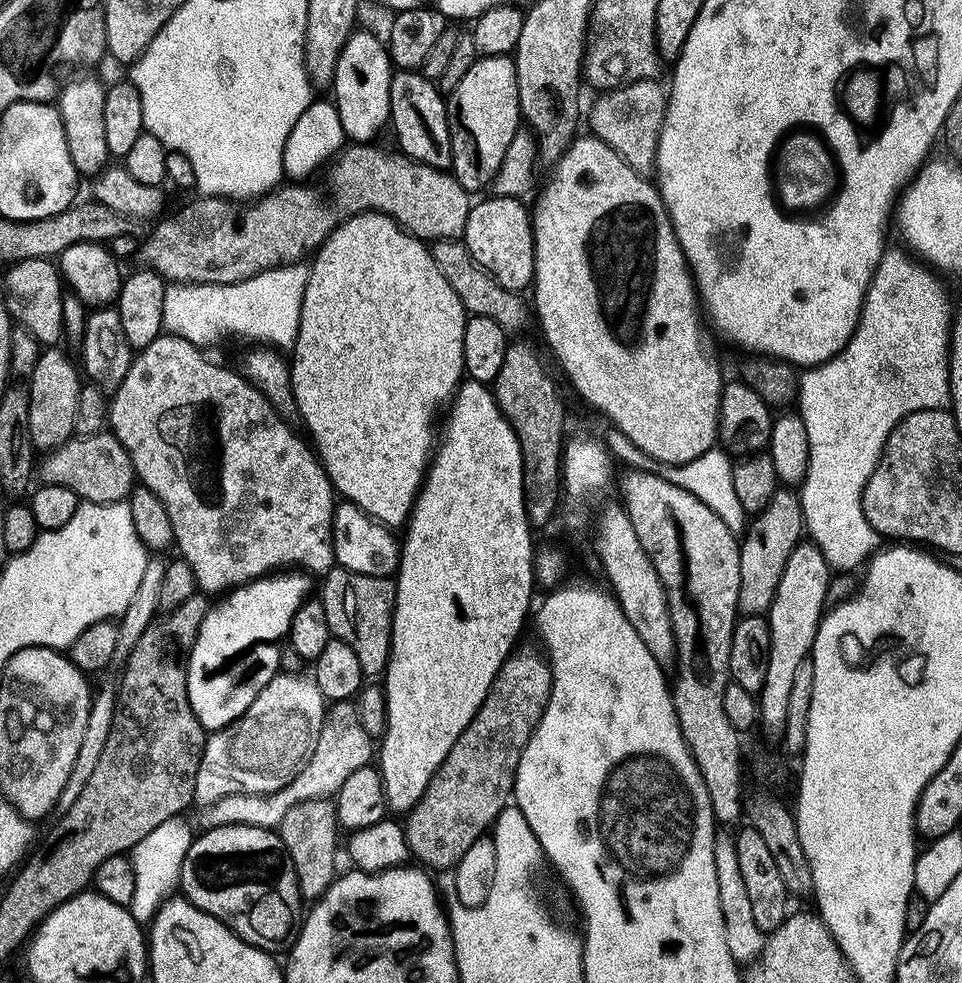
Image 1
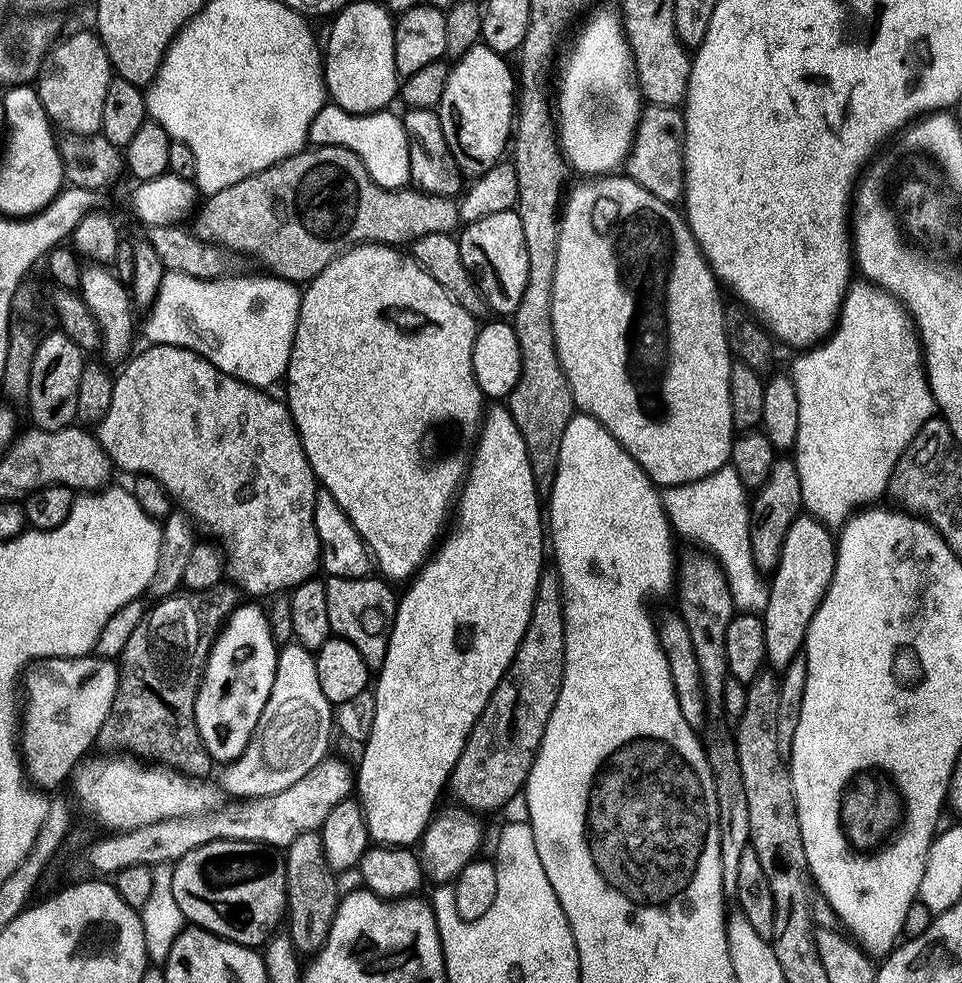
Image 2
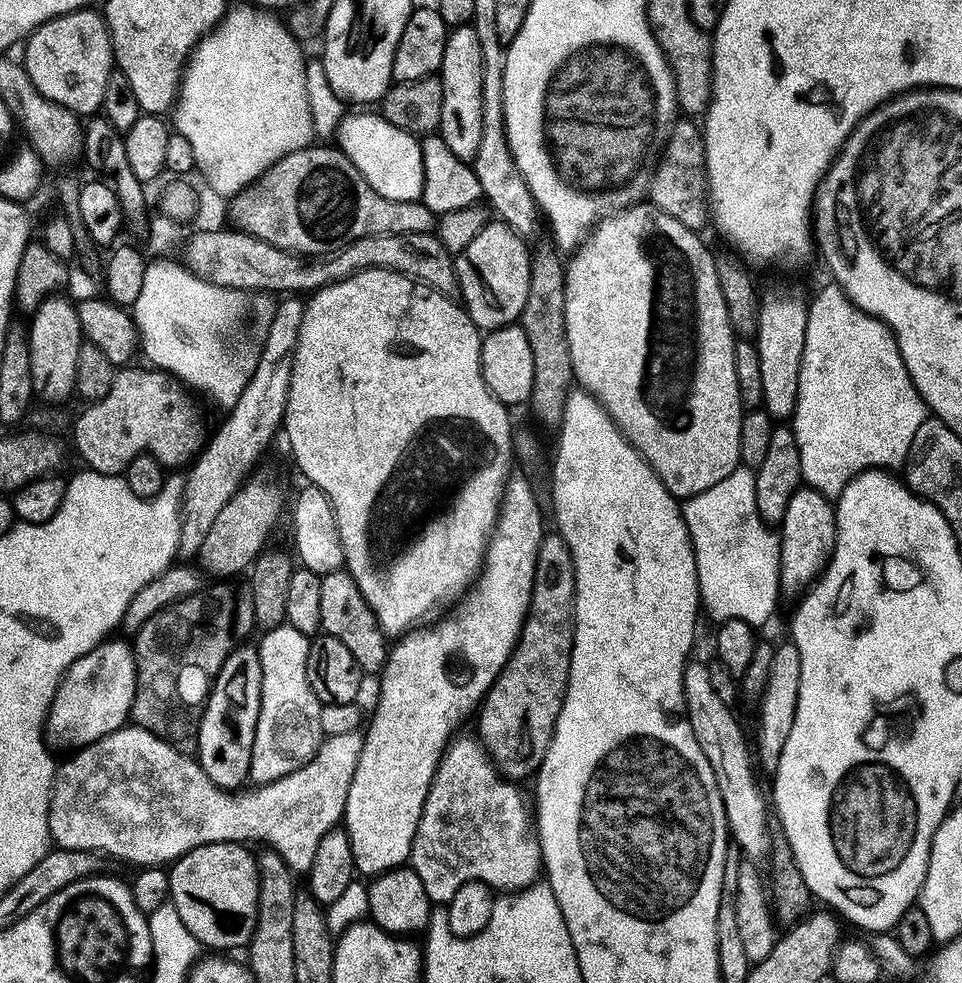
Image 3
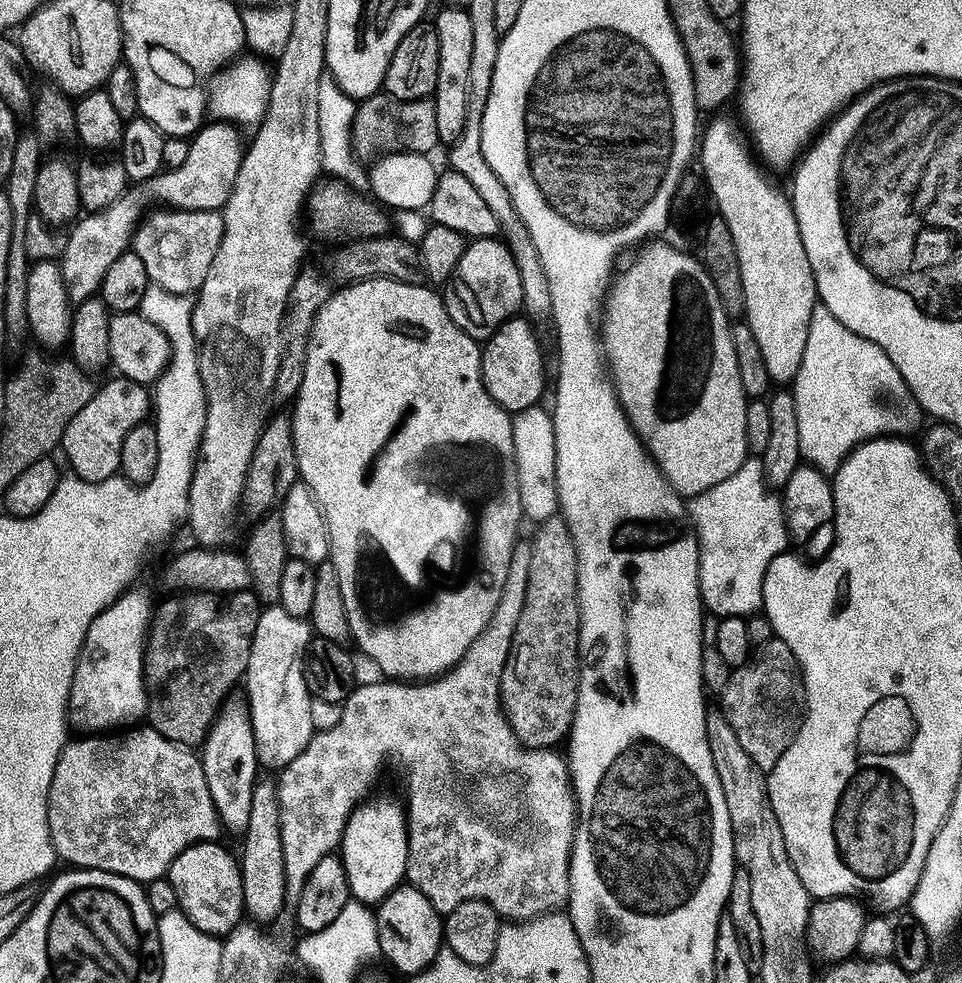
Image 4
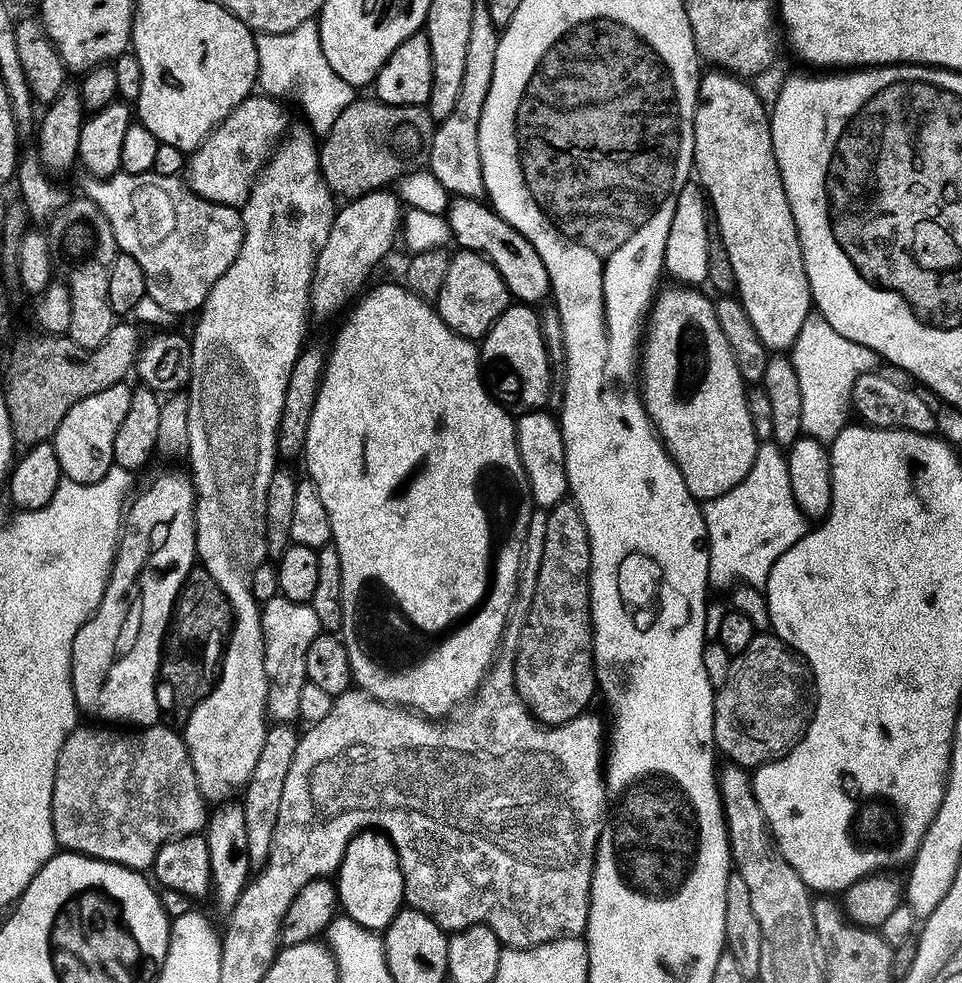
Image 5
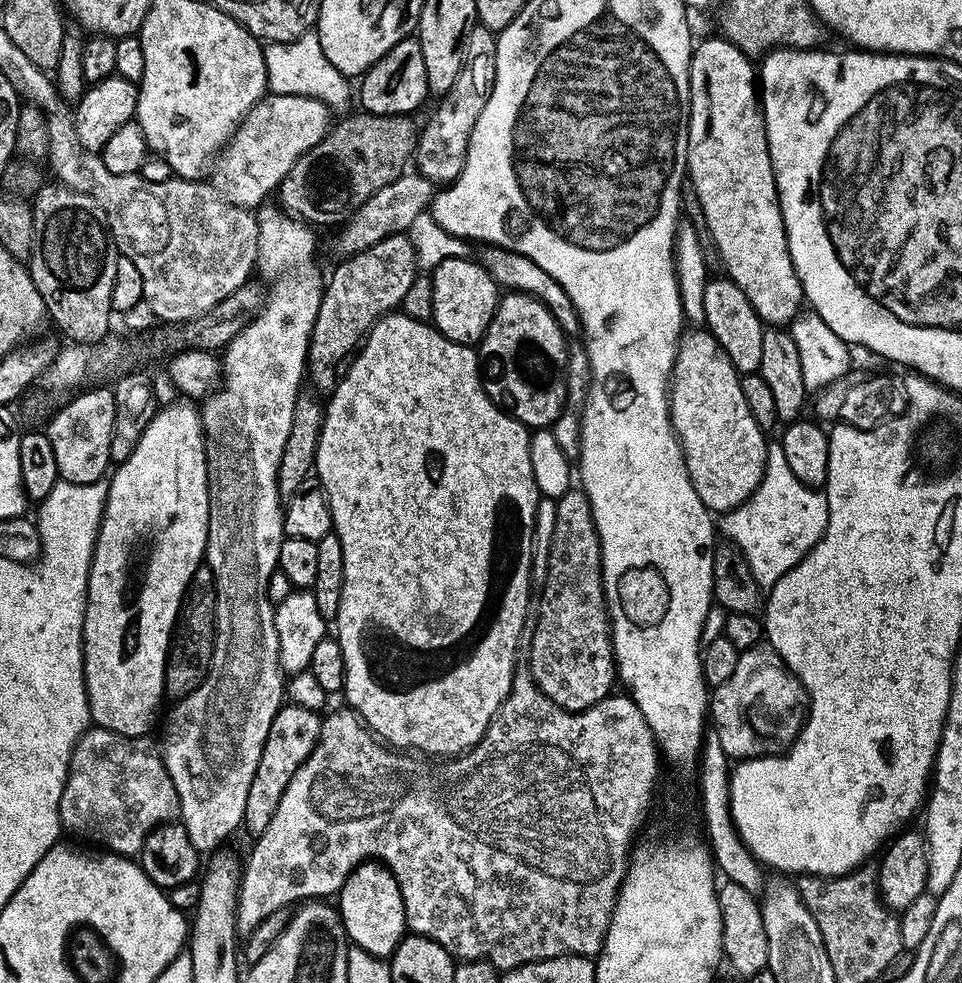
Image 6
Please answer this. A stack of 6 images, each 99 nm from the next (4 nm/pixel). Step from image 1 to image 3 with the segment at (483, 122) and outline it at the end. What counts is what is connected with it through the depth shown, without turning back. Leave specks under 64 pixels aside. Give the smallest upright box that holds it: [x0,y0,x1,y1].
[438,26,482,161]

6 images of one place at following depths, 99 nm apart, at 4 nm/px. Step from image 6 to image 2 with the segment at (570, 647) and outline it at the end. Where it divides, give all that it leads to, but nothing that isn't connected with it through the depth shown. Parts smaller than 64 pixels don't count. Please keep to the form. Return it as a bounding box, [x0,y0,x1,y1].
[450,570,564,814]

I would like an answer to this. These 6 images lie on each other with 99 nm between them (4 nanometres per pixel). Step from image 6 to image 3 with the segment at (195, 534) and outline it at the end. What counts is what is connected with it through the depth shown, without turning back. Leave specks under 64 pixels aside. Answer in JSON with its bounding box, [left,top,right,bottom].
[44,639,136,749]

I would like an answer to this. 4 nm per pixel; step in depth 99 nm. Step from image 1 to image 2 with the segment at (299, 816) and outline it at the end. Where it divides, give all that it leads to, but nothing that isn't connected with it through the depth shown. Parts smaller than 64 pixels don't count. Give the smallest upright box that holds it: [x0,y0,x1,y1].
[284,832,338,954]

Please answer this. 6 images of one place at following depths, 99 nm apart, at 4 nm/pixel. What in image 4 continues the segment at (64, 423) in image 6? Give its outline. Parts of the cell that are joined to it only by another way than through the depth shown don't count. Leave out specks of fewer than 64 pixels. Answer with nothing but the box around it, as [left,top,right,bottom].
[62,379,150,482]

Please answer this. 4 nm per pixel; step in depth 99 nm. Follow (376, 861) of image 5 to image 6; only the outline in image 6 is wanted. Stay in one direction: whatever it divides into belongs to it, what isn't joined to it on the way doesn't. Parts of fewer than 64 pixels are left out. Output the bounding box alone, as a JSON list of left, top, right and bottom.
[338,862,406,957]

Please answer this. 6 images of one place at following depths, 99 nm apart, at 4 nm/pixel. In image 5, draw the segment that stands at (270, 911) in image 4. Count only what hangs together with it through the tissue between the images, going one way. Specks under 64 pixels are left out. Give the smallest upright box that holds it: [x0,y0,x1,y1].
[242,722,298,869]

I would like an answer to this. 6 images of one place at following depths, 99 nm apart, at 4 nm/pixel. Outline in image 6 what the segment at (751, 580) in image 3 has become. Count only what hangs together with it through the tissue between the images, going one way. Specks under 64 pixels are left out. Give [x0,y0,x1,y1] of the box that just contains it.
[719,442,828,590]

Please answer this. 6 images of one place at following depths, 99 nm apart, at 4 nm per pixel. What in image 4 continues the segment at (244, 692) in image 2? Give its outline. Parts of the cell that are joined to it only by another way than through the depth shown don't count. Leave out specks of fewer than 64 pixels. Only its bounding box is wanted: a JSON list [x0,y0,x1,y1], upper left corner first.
[199,702,258,837]

